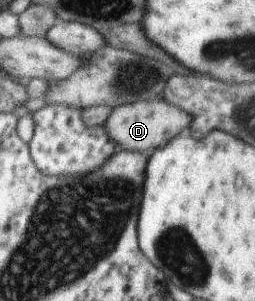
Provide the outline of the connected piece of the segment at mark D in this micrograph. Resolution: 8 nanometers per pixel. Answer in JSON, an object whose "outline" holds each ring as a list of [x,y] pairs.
{"outline":[[[162,94],[158,98],[115,106],[111,109],[110,116],[106,118],[104,125],[108,138],[116,142],[118,149],[149,155],[159,146],[168,144],[181,131],[187,130],[190,122],[192,122],[192,116],[188,112],[168,104]]]}

